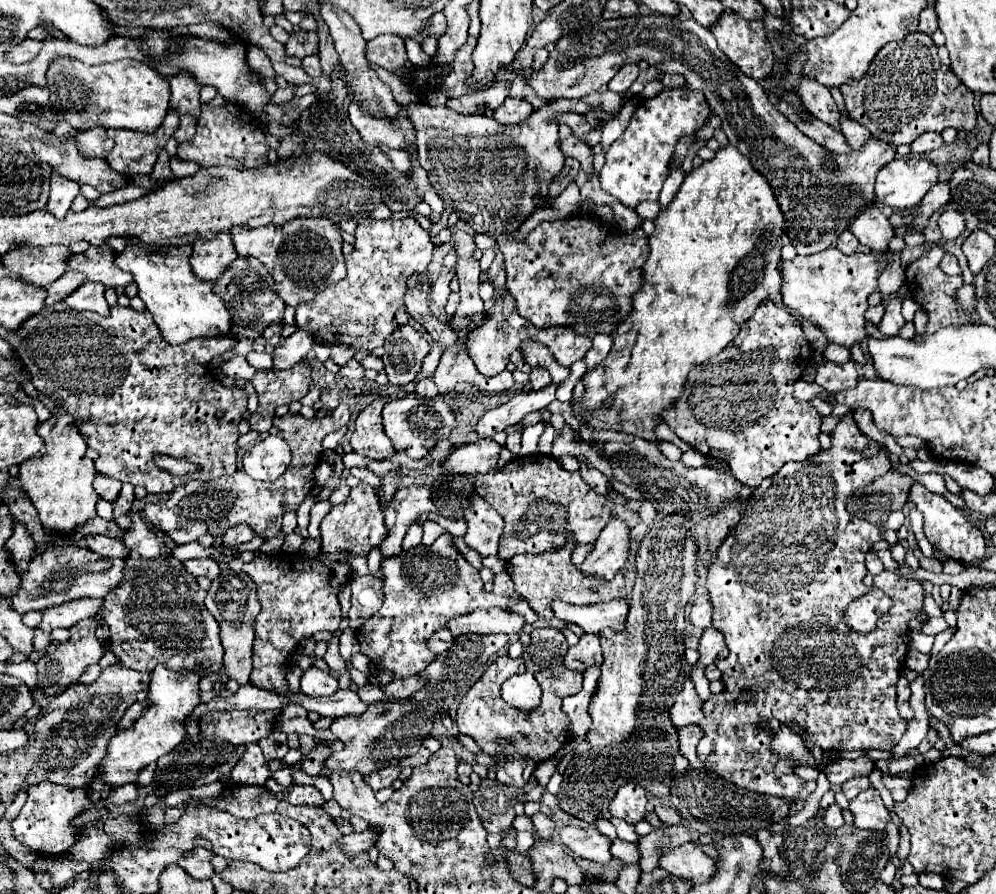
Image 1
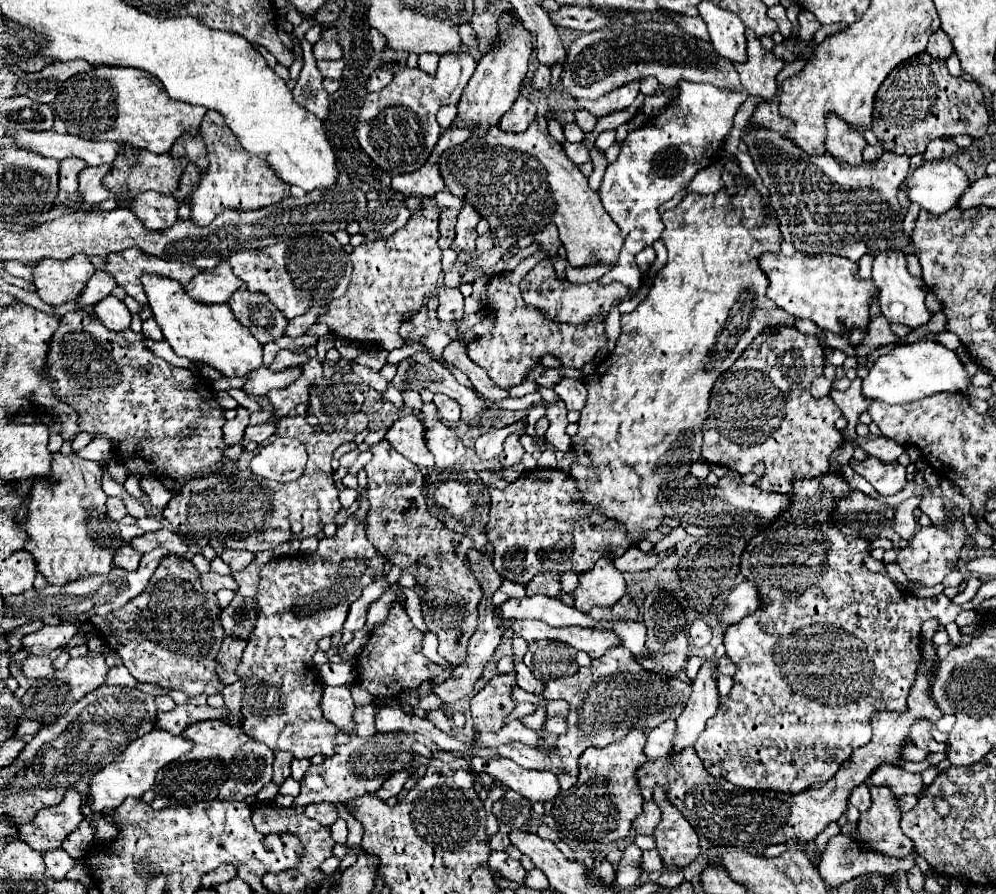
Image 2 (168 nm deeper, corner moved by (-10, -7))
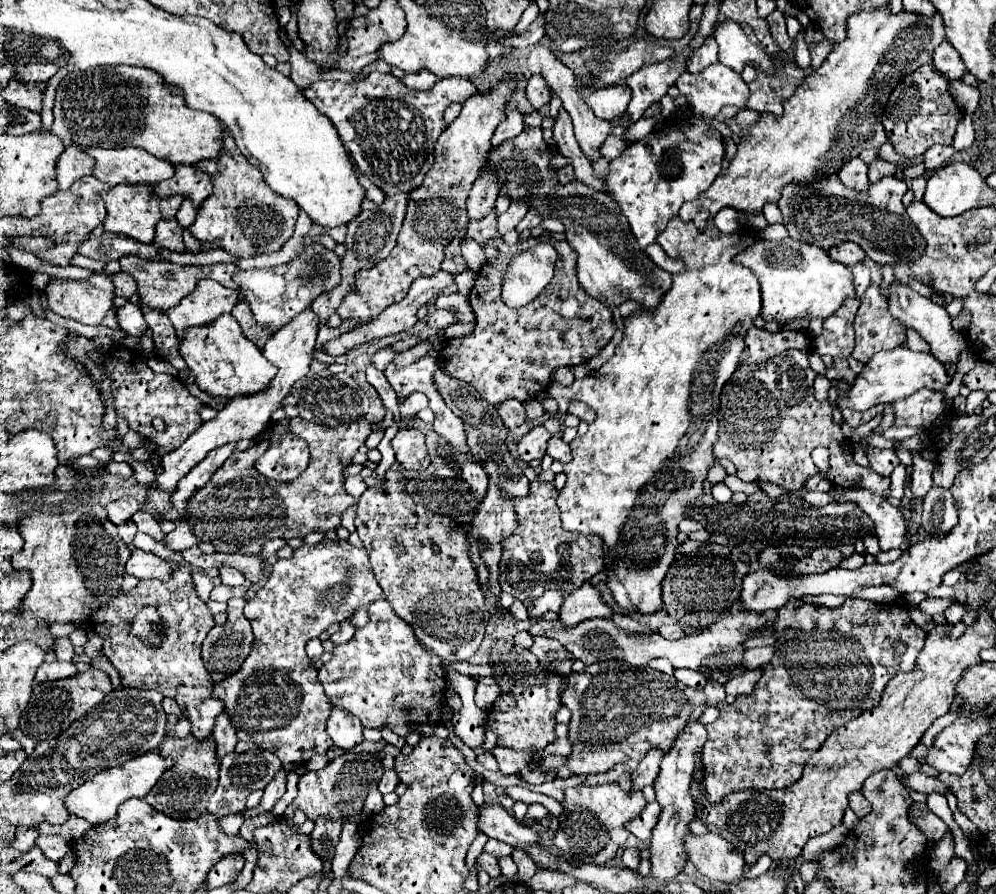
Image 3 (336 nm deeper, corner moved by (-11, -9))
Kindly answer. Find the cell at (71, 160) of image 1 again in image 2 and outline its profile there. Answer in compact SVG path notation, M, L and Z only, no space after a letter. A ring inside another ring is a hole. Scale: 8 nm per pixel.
M153 191L141 193L137 203L129 203L129 209L143 221L151 231L165 231L177 221L179 203L175 197L163 197Z

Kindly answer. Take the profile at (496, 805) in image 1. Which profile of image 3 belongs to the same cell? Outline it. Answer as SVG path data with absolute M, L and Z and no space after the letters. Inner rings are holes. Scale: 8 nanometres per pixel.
M488 839L488 843L484 845L484 851L486 853L492 853L496 857L504 857L504 855L510 855L514 849L502 841L494 841L494 839Z

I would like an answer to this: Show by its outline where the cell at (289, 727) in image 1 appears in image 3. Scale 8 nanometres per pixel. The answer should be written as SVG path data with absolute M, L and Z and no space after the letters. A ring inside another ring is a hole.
M324 537L314 547L302 545L290 559L278 559L264 587L260 587L254 599L244 607L244 615L252 623L254 631L252 651L242 667L224 681L218 681L212 691L214 697L224 701L224 709L230 713L238 739L252 741L262 749L276 753L286 771L292 771L296 765L304 765L312 755L326 755L332 745L332 739L326 733L326 719L332 705L318 681L316 667L306 655L306 643L320 637L320 633L324 633L330 625L350 619L356 609L368 607L378 599L384 599L384 593L372 573L366 549L358 549L346 539Z

